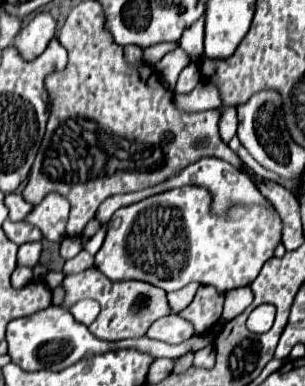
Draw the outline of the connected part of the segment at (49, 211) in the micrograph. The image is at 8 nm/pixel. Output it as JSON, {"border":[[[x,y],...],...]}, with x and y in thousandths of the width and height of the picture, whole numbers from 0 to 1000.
{"border":[[[161,500],[95,552],[89,578],[128,588],[148,619],[200,630],[220,614],[220,604],[213,604],[220,557],[226,557],[226,531],[213,526],[213,510],[207,505],[187,505],[187,500]]]}

